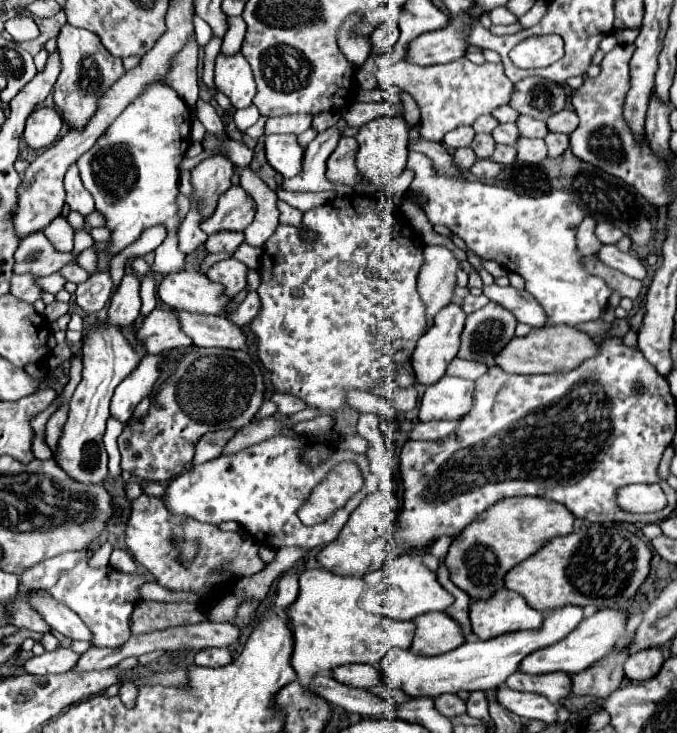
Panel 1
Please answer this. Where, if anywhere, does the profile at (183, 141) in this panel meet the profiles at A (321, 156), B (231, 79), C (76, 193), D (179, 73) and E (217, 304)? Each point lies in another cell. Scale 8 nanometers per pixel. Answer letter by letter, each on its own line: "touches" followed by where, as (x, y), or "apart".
A: apart
B: apart
C: touches (85, 186)
D: touches (179, 95)
E: touches (172, 272)

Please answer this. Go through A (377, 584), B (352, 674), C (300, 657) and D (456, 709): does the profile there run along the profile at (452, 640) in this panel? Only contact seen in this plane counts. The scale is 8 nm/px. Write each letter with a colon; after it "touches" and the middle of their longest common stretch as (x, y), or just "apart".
A: touches (429, 611)
B: apart
C: touches (413, 634)
D: apart

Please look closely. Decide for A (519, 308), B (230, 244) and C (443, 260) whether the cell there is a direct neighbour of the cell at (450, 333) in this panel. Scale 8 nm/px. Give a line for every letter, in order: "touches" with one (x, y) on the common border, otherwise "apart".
A: apart
B: apart
C: touches (438, 311)

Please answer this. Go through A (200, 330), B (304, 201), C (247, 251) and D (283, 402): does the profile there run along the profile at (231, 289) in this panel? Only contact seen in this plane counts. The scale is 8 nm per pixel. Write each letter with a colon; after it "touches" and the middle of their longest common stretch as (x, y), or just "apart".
A: apart
B: apart
C: touches (240, 261)
D: apart

